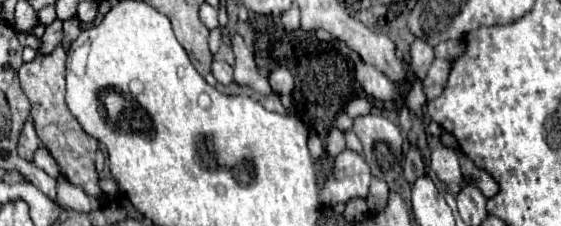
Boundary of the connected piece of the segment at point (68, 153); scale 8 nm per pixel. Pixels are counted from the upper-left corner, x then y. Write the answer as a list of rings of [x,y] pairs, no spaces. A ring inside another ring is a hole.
[[[74,16],[70,20],[64,22],[64,38],[62,42],[54,48],[54,52],[50,54],[42,54],[38,52],[36,58],[32,62],[24,62],[20,66],[20,86],[26,92],[30,104],[32,104],[32,118],[34,118],[34,128],[36,134],[42,142],[42,146],[52,154],[52,158],[56,160],[62,176],[72,182],[74,186],[80,186],[88,196],[102,196],[102,190],[98,188],[98,174],[94,168],[94,156],[96,156],[96,148],[98,148],[98,140],[88,136],[82,126],[78,124],[78,120],[72,116],[72,112],[66,106],[64,100],[64,74],[66,74],[66,56],[68,56],[68,48],[72,44],[72,40],[76,40],[76,36],[82,32],[80,28],[80,18]]]

